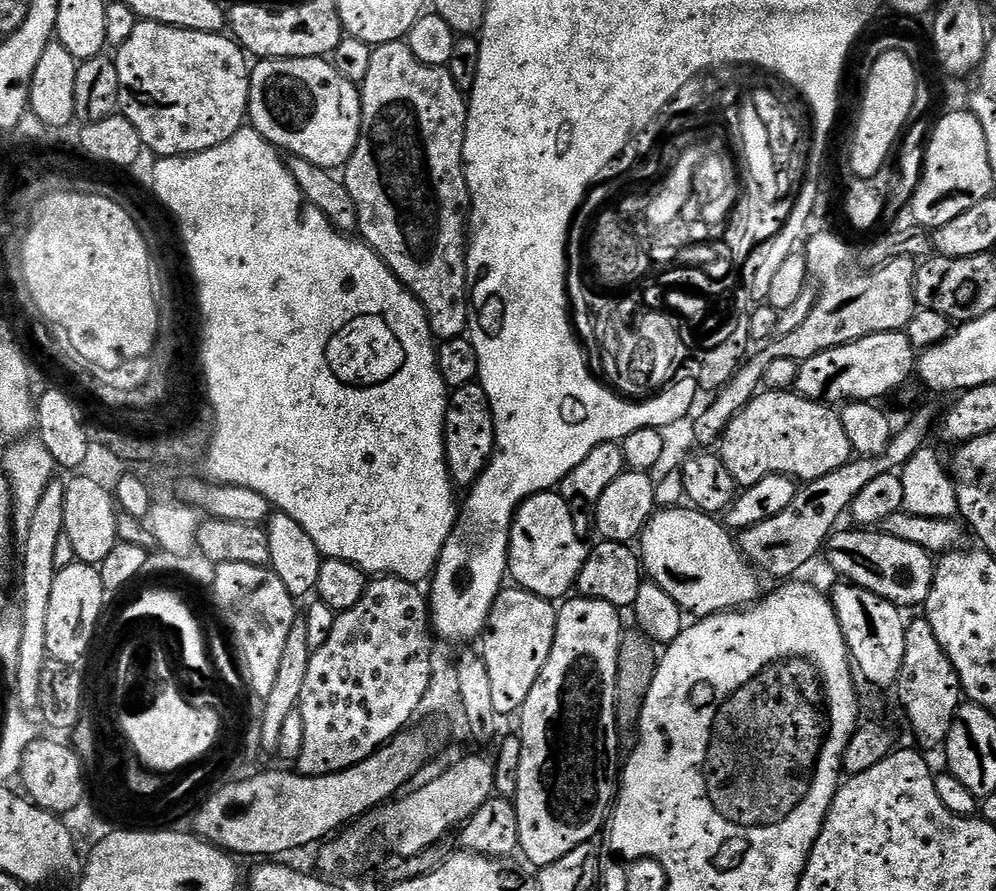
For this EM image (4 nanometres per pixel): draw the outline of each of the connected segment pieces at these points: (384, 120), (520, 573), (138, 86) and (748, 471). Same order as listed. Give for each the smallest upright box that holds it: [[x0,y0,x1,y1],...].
[[342,40,470,342],[508,490,590,602],[114,20,250,157],[718,390,854,486]]

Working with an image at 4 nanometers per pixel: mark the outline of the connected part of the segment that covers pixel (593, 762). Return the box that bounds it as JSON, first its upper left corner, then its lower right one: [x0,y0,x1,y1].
[514,598,622,870]

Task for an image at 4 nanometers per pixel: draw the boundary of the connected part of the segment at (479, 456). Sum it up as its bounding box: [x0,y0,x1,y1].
[444,383,496,485]

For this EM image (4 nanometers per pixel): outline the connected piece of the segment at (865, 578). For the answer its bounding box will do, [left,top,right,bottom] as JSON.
[826,530,936,610]

